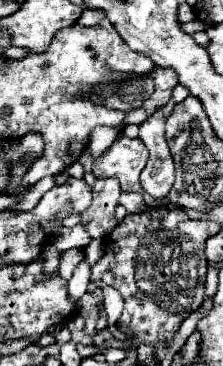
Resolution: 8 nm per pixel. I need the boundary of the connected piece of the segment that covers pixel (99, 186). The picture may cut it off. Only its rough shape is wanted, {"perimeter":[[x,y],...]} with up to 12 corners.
{"perimeter":[[117,177],[95,181],[81,223],[93,239],[115,229]]}

